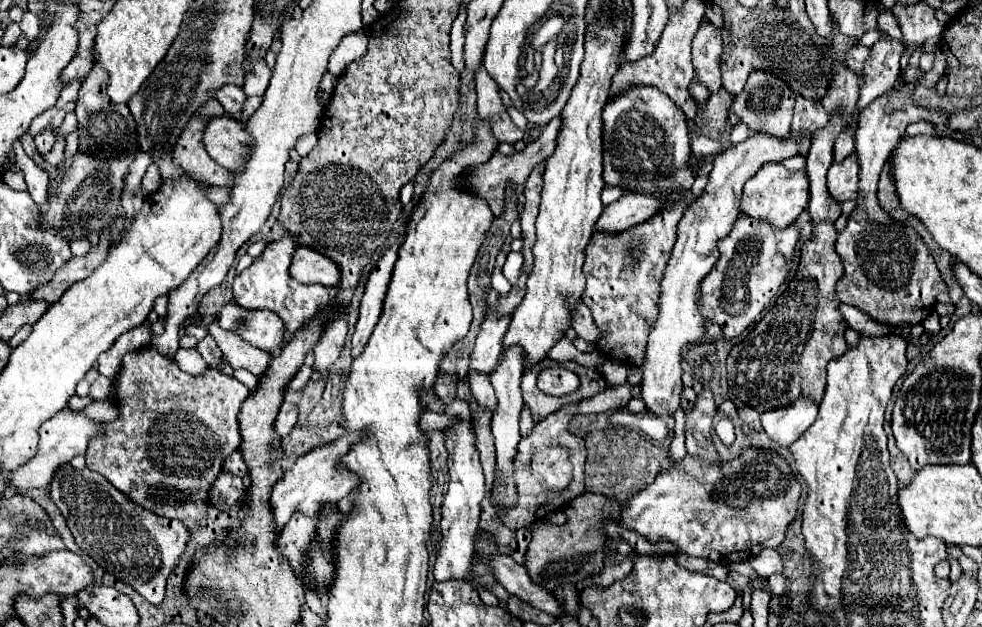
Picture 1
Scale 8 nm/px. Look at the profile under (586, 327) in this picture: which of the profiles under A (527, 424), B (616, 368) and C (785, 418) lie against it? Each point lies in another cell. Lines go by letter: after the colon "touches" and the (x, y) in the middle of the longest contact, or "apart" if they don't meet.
A: apart
B: apart
C: apart

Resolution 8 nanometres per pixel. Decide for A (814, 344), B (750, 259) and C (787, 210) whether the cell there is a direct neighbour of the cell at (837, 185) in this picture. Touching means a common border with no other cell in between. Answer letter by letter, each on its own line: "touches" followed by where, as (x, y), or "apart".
A: touches (827, 186)
B: apart
C: apart

